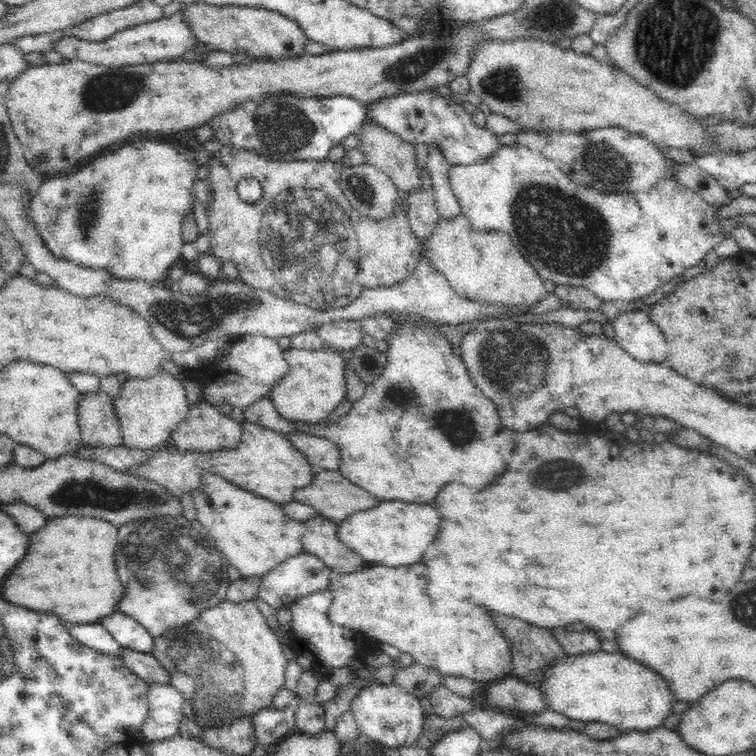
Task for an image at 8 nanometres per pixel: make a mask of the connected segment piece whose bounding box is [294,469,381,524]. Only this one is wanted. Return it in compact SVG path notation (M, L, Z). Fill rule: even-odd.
M321 469L316 470L316 472L310 486L306 486L305 489L297 490L294 493L295 502L312 507L314 511L318 512L318 515L336 524L344 522L346 518L350 518L358 512L378 508L376 504L380 504L380 498L370 495L366 490L350 482L349 479L342 477L339 470Z

